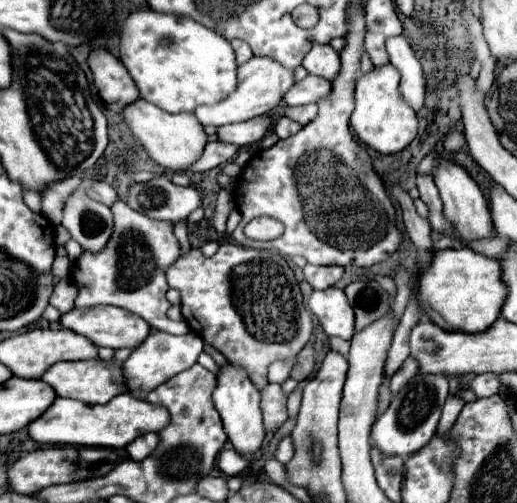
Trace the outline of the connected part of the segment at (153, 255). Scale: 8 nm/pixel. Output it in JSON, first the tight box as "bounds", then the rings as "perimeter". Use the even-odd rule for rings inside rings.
{"bounds":[70,199,190,335],"perimeter":[[[120,199],[112,205],[112,213],[114,213],[114,229],[106,247],[98,253],[82,251],[82,255],[72,263],[70,281],[78,289],[74,307],[82,309],[96,305],[114,305],[140,315],[154,329],[168,331],[172,335],[188,333],[190,331],[188,323],[172,321],[166,315],[166,311],[170,309],[170,303],[166,299],[168,291],[166,269],[180,257],[180,243],[174,235],[172,223],[150,219],[130,209]]]}

